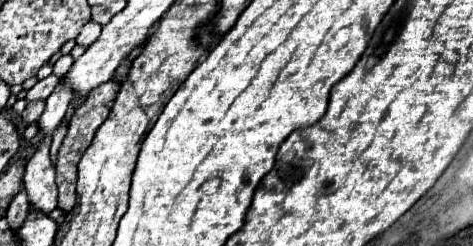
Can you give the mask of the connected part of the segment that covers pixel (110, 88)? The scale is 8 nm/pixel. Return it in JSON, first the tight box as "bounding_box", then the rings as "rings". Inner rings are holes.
{"bounding_box":[57,81,119,213],"rings":[[[107,81],[103,85],[99,85],[99,89],[93,89],[87,99],[75,109],[71,121],[69,121],[69,133],[67,137],[63,139],[63,145],[59,149],[59,157],[57,157],[57,185],[59,185],[59,209],[63,213],[69,213],[73,207],[75,207],[75,199],[77,199],[77,193],[75,193],[75,183],[77,183],[77,163],[81,161],[85,149],[91,145],[93,137],[95,137],[95,131],[103,125],[103,121],[107,119],[107,113],[109,113],[109,105],[107,103],[113,103],[115,97],[117,97],[117,91],[119,91],[119,85],[113,83],[113,81]]]}

